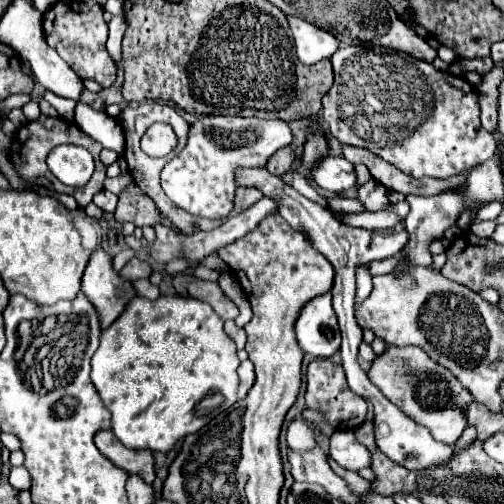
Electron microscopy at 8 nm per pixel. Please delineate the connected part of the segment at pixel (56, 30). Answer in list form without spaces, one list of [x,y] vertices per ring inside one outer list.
[[[56,2],[42,18],[44,36],[50,48],[54,48],[64,62],[80,76],[100,82],[104,88],[112,86],[116,80],[116,64],[106,50],[108,24],[102,18],[100,6],[86,6],[80,2]]]

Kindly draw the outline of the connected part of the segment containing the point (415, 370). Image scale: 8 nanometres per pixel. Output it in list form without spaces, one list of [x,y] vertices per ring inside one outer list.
[[[386,346],[384,354],[372,360],[368,370],[370,380],[396,402],[410,418],[424,424],[432,436],[444,444],[454,444],[468,426],[464,410],[474,400],[472,394],[458,382],[458,378],[438,362],[434,362],[418,346]]]

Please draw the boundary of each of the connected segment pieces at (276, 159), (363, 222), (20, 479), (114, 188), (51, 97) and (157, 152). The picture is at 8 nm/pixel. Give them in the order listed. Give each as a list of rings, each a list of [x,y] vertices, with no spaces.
[[[286,146],[284,150],[278,150],[278,152],[268,160],[266,170],[272,172],[274,176],[282,176],[282,174],[286,174],[286,172],[292,168],[294,158],[296,158],[294,150],[292,150],[290,146]]]
[[[360,212],[360,214],[344,214],[348,226],[368,228],[368,230],[392,230],[400,218],[394,212]]]
[[[18,466],[18,468],[12,468],[10,472],[10,484],[18,490],[28,490],[30,488],[30,474],[24,466]]]
[[[130,174],[119,175],[114,178],[106,178],[104,181],[104,190],[110,191],[116,195],[119,195],[122,190],[133,181]]]
[[[48,90],[44,92],[43,97],[54,108],[56,108],[61,118],[64,118],[69,122],[74,122],[74,109],[76,106],[76,102],[74,100],[59,97]]]
[[[152,124],[142,140],[140,140],[140,148],[148,154],[148,156],[164,156],[170,154],[176,148],[176,134],[168,124]]]

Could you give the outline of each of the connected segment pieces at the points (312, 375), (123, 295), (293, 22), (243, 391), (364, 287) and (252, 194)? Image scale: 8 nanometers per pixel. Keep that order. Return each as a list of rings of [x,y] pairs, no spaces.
[[[318,358],[310,362],[308,366],[308,390],[306,390],[306,404],[312,410],[320,410],[326,414],[326,420],[336,430],[356,430],[368,414],[368,402],[364,398],[358,398],[348,388],[348,382],[344,378],[342,364],[334,364],[328,358]]]
[[[102,248],[90,256],[82,276],[82,292],[88,294],[92,304],[100,310],[102,328],[108,328],[124,312],[126,304],[136,298],[132,282],[114,270],[110,254]]]
[[[288,18],[290,30],[296,40],[296,54],[304,64],[316,64],[320,60],[332,58],[332,54],[340,48],[340,40],[330,32],[312,26],[300,18]]]
[[[250,360],[242,362],[238,368],[238,376],[240,376],[240,388],[238,388],[238,398],[244,398],[248,394],[248,390],[254,384],[254,364]]]
[[[360,266],[356,270],[356,302],[364,302],[364,298],[370,294],[372,290],[372,274],[368,270],[368,266]]]
[[[238,188],[236,190],[236,206],[234,206],[234,210],[232,210],[232,214],[240,214],[240,212],[244,212],[246,208],[250,208],[256,200],[260,200],[262,198],[262,192],[260,190],[256,190],[256,188]]]

